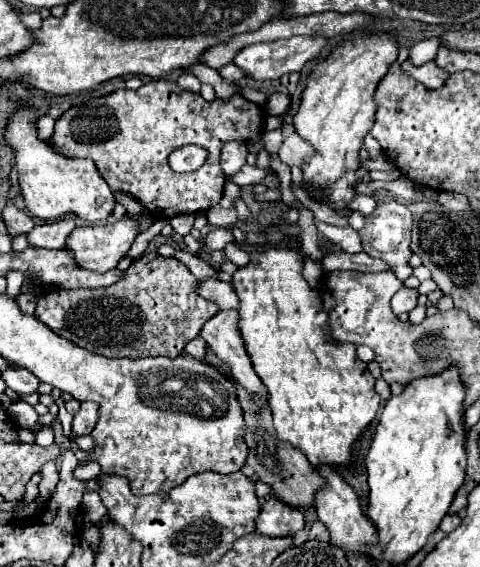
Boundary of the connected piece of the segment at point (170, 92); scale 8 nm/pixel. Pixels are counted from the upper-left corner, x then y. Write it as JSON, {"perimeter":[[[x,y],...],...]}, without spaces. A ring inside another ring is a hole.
{"perimeter":[[[152,80],[140,86],[138,90],[128,90],[128,88],[116,90],[108,96],[70,108],[56,120],[52,146],[64,156],[92,158],[98,166],[98,172],[104,176],[104,180],[114,192],[126,192],[134,196],[152,216],[172,218],[176,214],[184,214],[184,212],[194,214],[216,206],[222,198],[222,190],[226,182],[226,176],[220,170],[220,148],[224,146],[224,142],[254,144],[264,136],[264,132],[266,132],[264,110],[258,104],[242,98],[240,94],[232,96],[228,102],[222,102],[218,98],[212,102],[206,102],[200,94],[180,90],[172,80]],[[186,144],[198,144],[206,148],[208,158],[198,170],[180,174],[170,168],[168,156],[176,148]]]}

